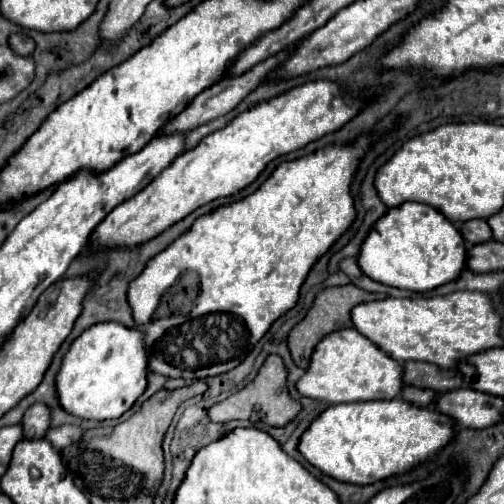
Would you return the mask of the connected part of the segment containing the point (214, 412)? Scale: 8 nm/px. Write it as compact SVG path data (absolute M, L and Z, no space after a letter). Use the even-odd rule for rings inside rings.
M270 354L252 384L248 384L246 388L242 388L236 394L232 394L230 398L214 404L208 410L210 420L214 420L214 422L230 422L230 420L258 422L258 420L262 420L262 422L266 422L270 426L286 426L292 418L296 418L296 414L302 408L298 402L294 402L290 398L286 378L288 378L288 372L286 372L286 366L284 366L282 358L278 354Z

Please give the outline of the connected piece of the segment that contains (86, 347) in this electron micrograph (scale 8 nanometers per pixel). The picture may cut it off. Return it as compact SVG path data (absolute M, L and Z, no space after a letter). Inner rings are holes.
M100 322L84 330L70 346L56 376L60 404L66 412L84 420L120 418L144 394L148 386L148 354L144 334L120 322Z

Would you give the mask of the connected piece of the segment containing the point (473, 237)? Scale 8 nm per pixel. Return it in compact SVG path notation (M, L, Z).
M486 220L464 222L460 232L470 244L482 244L482 242L490 242L492 240L492 232L490 232L490 226L488 226Z

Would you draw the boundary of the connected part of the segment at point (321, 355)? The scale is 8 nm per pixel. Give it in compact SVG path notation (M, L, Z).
M354 328L336 330L314 350L306 374L298 382L298 392L328 404L360 402L376 398L398 398L404 388L404 366L382 352L374 342Z

